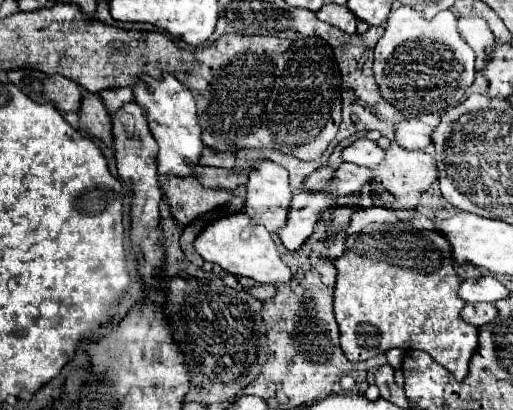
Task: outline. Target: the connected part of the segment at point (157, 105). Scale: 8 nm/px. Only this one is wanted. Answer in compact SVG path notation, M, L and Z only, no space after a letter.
M165 72L161 80L153 80L149 76L141 78L133 86L133 102L145 110L149 130L159 144L159 152L157 152L159 174L191 176L191 164L197 164L203 150L193 94L177 78Z

